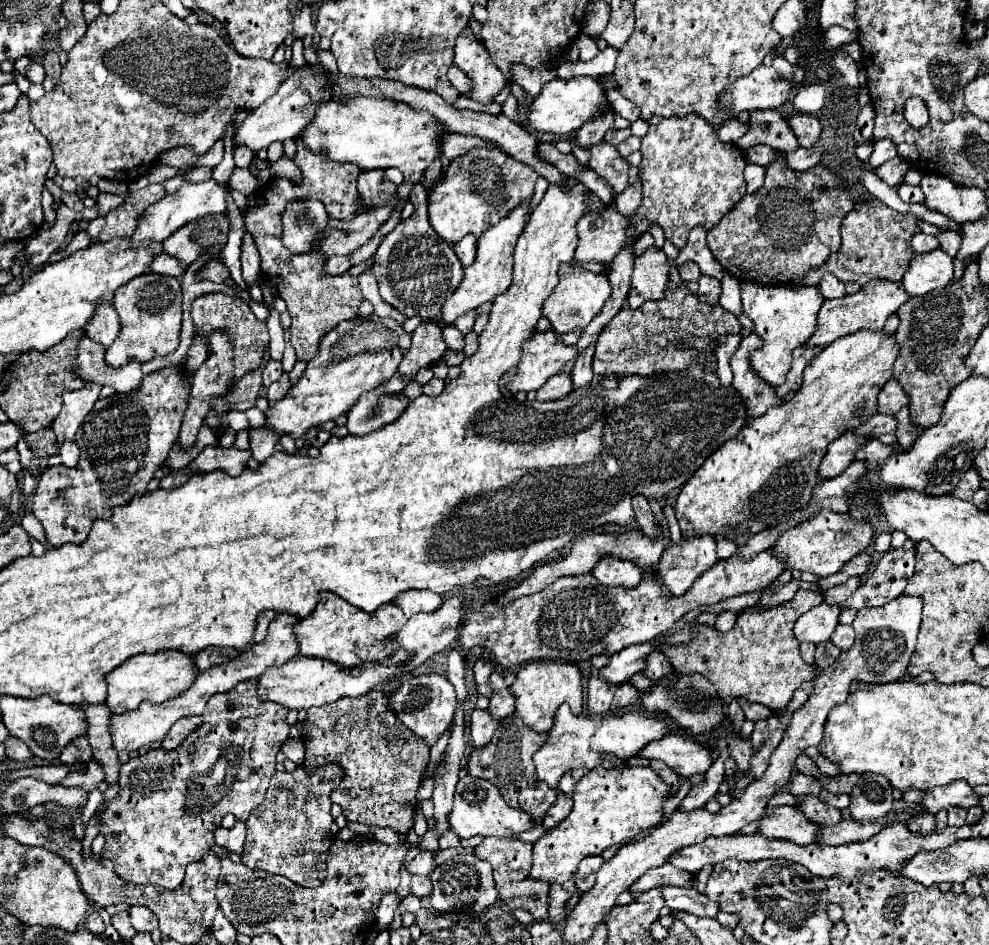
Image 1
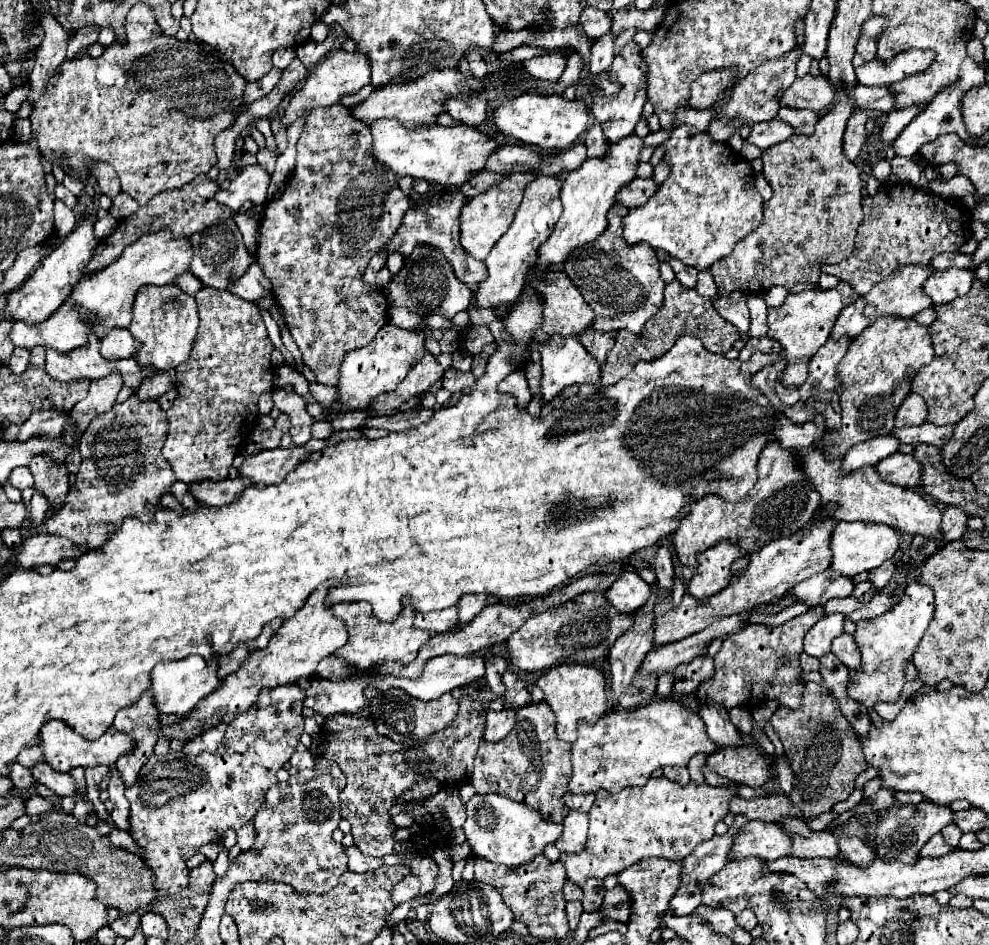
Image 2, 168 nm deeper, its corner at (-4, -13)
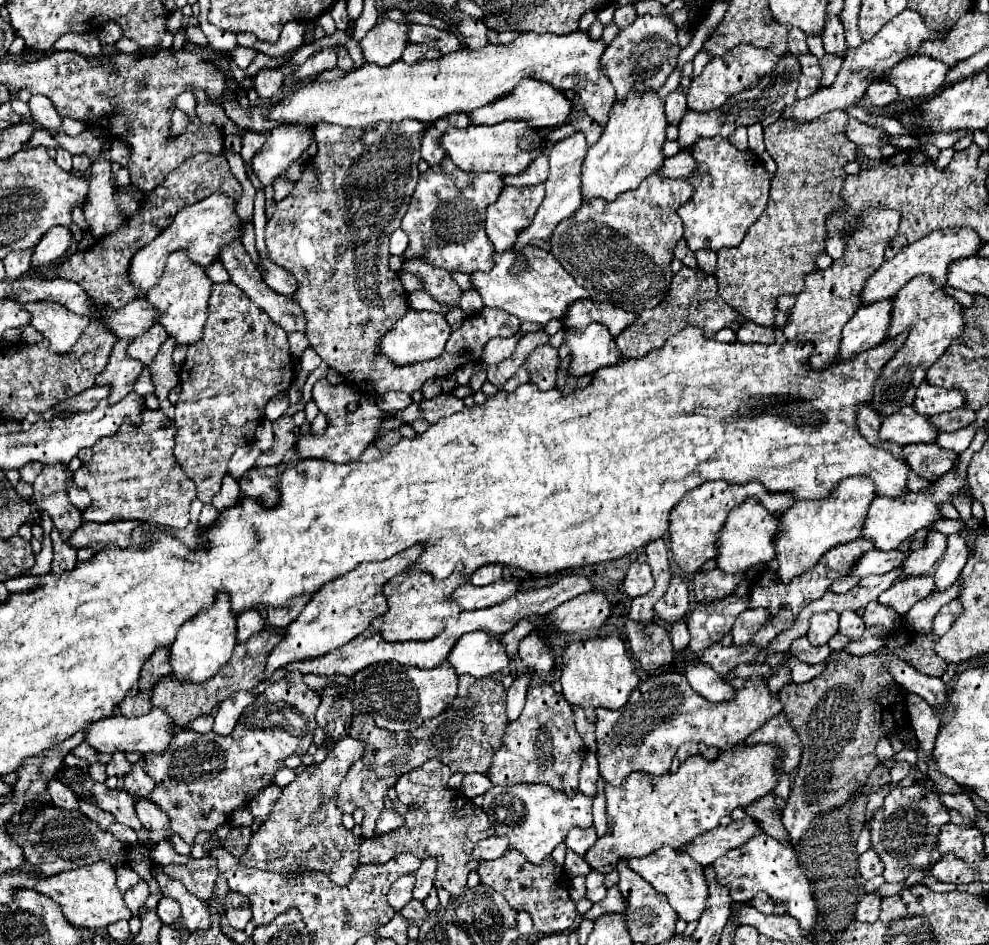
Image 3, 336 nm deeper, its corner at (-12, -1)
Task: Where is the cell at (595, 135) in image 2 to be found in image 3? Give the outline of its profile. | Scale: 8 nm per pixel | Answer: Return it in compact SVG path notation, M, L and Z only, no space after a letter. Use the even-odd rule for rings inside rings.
M576 30L570 34L538 34L538 32L524 32L518 38L514 38L510 44L488 44L482 50L458 50L452 54L444 54L440 60L422 60L416 64L406 64L402 60L396 60L390 66L374 66L364 64L362 68L356 68L348 72L344 78L332 80L332 82L306 82L298 84L286 98L282 98L276 104L270 104L268 108L268 120L274 120L278 124L316 124L316 122L328 122L328 124L340 124L348 128L364 128L372 126L376 122L402 122L406 118L414 118L420 122L434 122L438 118L444 118L448 114L456 112L472 112L478 106L486 106L486 102L494 102L496 98L502 98L518 86L522 78L536 78L542 82L552 84L556 90L564 92L566 88L574 88L578 98L582 100L586 112L590 118L594 118L600 126L606 126L608 112L614 104L614 88L610 86L610 80L606 80L606 74L598 70L598 62L604 54L608 44L602 42L602 38L590 38L588 32Z

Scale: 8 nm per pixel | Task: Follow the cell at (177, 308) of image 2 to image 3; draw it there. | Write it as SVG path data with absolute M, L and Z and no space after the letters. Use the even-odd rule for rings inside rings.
M178 250L174 254L170 254L158 286L154 286L154 290L148 290L146 300L158 308L158 312L160 312L158 322L162 326L166 326L168 334L172 338L176 338L178 344L188 346L188 344L198 342L198 338L202 336L202 328L204 328L204 322L208 316L210 288L212 288L212 280L206 276L206 270L202 266L190 262L190 258L186 258L184 250Z

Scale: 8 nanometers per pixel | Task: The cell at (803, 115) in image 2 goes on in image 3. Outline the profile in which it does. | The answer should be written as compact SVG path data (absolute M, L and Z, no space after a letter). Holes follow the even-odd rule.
M800 76L798 90L796 90L796 96L798 96L798 98L808 98L808 96L812 96L816 90L818 90L818 80L816 80L816 78Z

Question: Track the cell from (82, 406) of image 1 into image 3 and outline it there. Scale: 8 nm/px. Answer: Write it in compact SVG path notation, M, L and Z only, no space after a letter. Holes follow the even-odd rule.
M130 338L118 340L114 344L112 354L110 354L108 366L96 376L98 386L112 384L112 390L110 390L110 396L108 396L110 402L118 402L126 394L130 394L134 390L134 382L138 380L138 376L144 370L142 362L138 362L138 360L134 360L126 354L130 342L132 342Z

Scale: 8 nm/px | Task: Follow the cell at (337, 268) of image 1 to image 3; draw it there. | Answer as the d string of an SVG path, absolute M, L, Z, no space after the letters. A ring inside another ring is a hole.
M398 228L394 234L392 234L392 240L390 240L390 252L396 254L396 256L402 256L404 250L408 246L408 238L406 238L406 232L402 228Z

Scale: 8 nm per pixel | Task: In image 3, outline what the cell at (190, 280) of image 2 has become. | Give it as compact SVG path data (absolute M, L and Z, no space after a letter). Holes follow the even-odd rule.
M214 262L214 264L210 264L210 266L206 268L206 274L210 276L210 280L212 280L212 282L226 282L226 280L230 280L230 274L228 274L228 270L224 270L220 262Z

